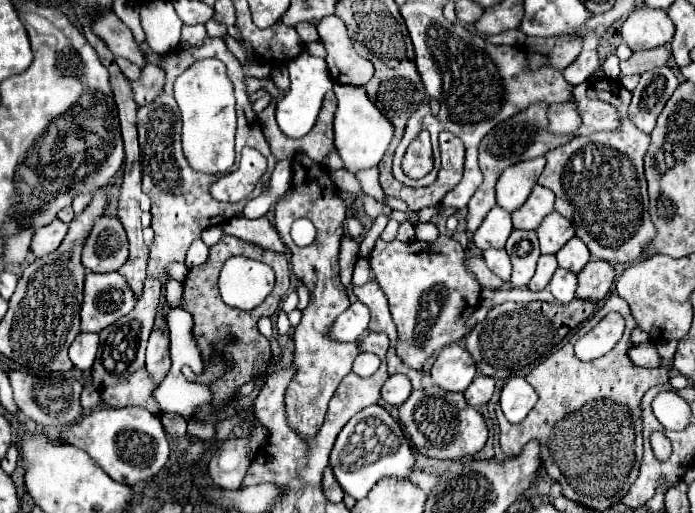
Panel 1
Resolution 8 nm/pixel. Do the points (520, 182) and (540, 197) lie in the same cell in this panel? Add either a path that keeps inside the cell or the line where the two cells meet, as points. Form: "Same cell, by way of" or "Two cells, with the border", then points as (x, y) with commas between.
Two cells, with the border (511, 213), (525, 204), (532, 189), (538, 183)

